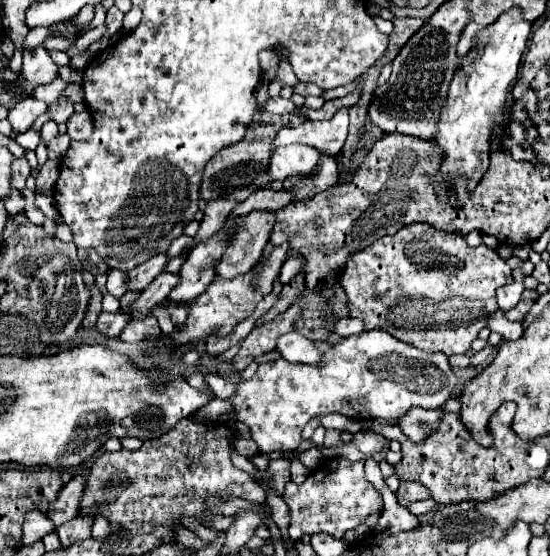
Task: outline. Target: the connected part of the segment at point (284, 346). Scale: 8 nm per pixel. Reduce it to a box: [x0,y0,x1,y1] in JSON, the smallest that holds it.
[277,333,323,365]

